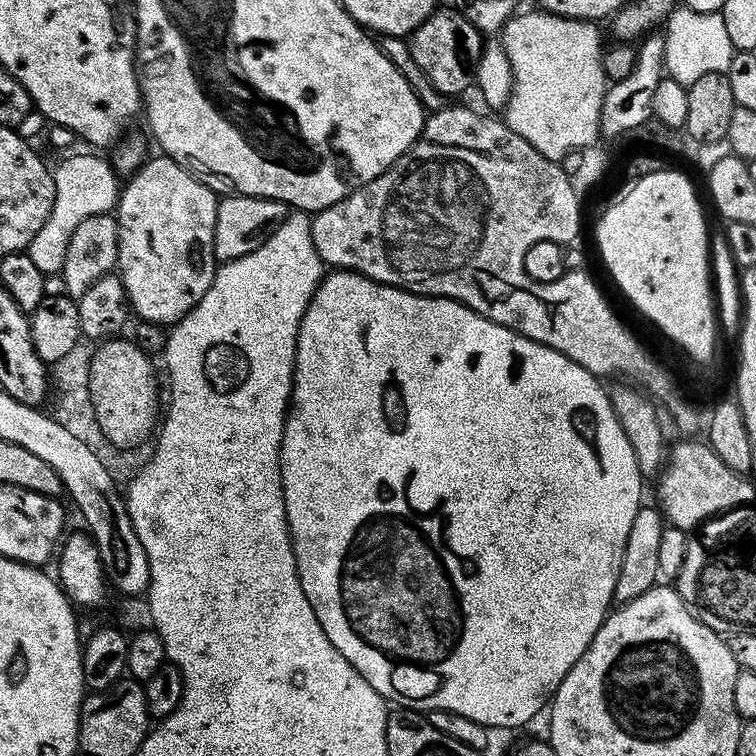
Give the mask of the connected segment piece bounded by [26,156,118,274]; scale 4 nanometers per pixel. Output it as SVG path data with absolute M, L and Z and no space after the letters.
M68 156L52 172L52 181L54 182L54 206L38 234L33 238L32 243L28 245L26 253L33 260L34 266L43 274L50 272L59 273L64 267L64 255L68 249L68 240L74 234L74 230L86 218L91 216L102 216L111 213L118 203L118 173L107 159L100 156Z

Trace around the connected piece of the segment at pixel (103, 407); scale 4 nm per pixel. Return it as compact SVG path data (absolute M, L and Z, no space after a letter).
M112 338L101 343L92 355L89 366L87 396L92 400L98 426L109 443L128 446L144 440L158 417L152 412L152 380L148 366L149 354L124 338Z

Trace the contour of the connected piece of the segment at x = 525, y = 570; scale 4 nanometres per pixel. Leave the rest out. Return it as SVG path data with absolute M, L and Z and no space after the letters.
M336 270L333 276L325 275L321 279L312 303L304 311L304 318L300 322L300 334L296 338L296 371L292 382L292 398L290 411L284 421L284 440L280 443L280 481L284 483L284 505L288 515L288 530L292 538L292 549L296 555L296 569L298 578L302 582L302 590L306 594L306 602L314 610L314 618L326 630L326 638L378 690L385 701L397 700L397 705L411 706L416 710L429 712L453 712L462 714L462 718L470 718L474 722L484 725L489 730L495 728L516 728L519 724L528 724L540 712L540 707L549 703L557 686L564 681L565 674L575 666L578 658L590 646L596 636L596 631L604 625L604 617L610 611L610 605L616 596L616 583L622 566L622 558L626 550L626 538L630 538L630 526L634 523L634 514L642 506L640 500L640 472L638 458L628 441L628 433L616 411L612 408L612 401L603 384L592 373L582 366L578 366L569 356L540 344L537 340L530 340L527 336L512 331L511 328L496 324L485 316L479 316L473 308L468 308L458 300L449 300L442 296L421 296L404 291L403 288L377 284L366 276L351 270Z

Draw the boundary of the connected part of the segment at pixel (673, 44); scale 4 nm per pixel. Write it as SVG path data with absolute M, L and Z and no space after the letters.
M677 6L666 21L667 28L668 32L663 35L666 42L664 64L671 79L687 86L698 82L698 78L706 78L706 74L724 74L729 71L728 67L733 67L734 49L726 30L726 22L719 12L702 14L698 10Z

